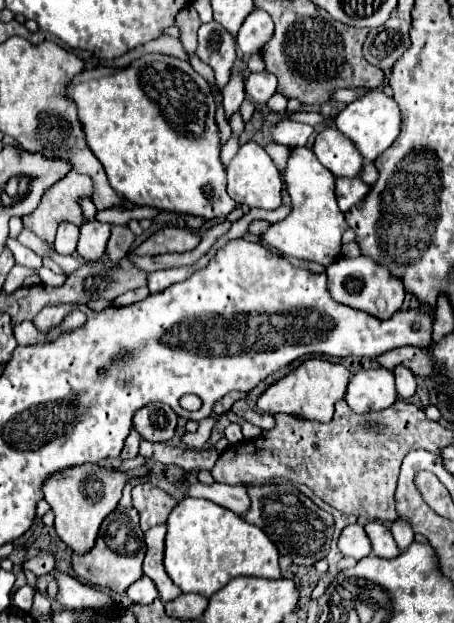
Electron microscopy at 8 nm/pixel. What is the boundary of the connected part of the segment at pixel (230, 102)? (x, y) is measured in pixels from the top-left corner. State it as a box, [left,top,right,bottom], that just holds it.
[222,74,244,120]

